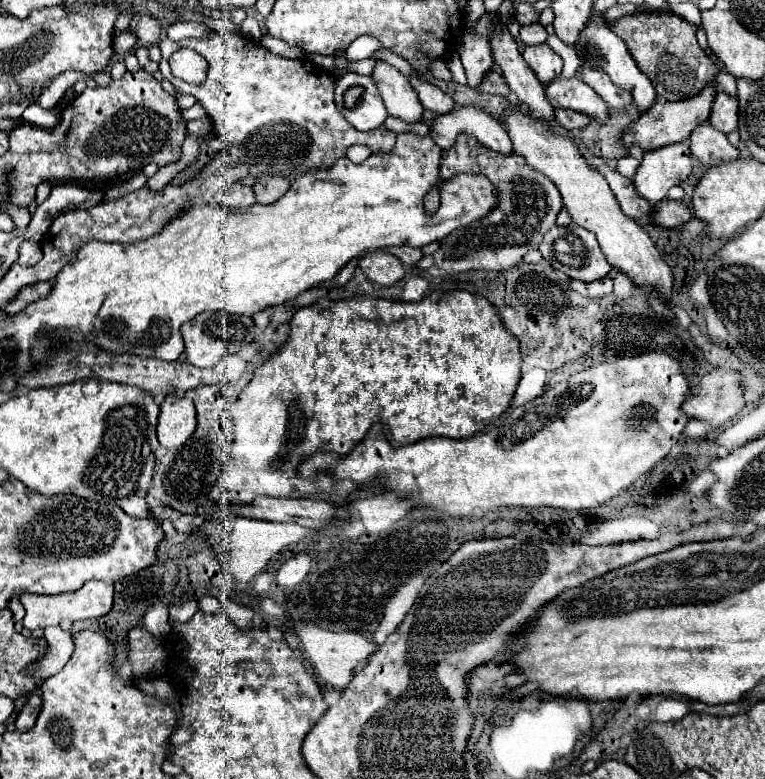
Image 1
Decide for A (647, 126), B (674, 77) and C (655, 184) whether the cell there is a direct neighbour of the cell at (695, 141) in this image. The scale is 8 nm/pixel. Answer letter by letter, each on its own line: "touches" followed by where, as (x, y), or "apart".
A: touches (695, 128)
B: apart
C: touches (690, 152)

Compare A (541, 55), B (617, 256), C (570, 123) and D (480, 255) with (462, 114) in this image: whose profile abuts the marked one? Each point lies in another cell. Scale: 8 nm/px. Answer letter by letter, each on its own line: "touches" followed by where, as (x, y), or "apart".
A: apart
B: touches (508, 136)
C: apart
D: touches (477, 141)

